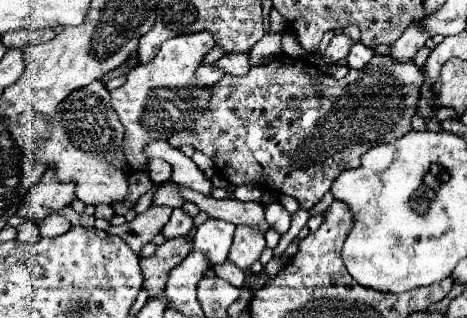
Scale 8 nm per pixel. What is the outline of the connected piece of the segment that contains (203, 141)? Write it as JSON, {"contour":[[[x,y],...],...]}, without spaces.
{"contour":[[[281,53],[269,65],[251,67],[243,77],[225,75],[213,85],[209,109],[201,119],[197,119],[191,129],[173,135],[169,143],[193,145],[211,157],[219,173],[233,185],[255,185],[291,195],[301,209],[309,211],[329,191],[331,181],[335,181],[341,171],[359,165],[365,151],[411,131],[411,117],[417,113],[421,85],[423,71],[413,61],[399,65],[399,61],[391,61],[387,55],[375,55],[365,69],[349,71],[345,79],[337,81],[323,75],[309,61]]]}

